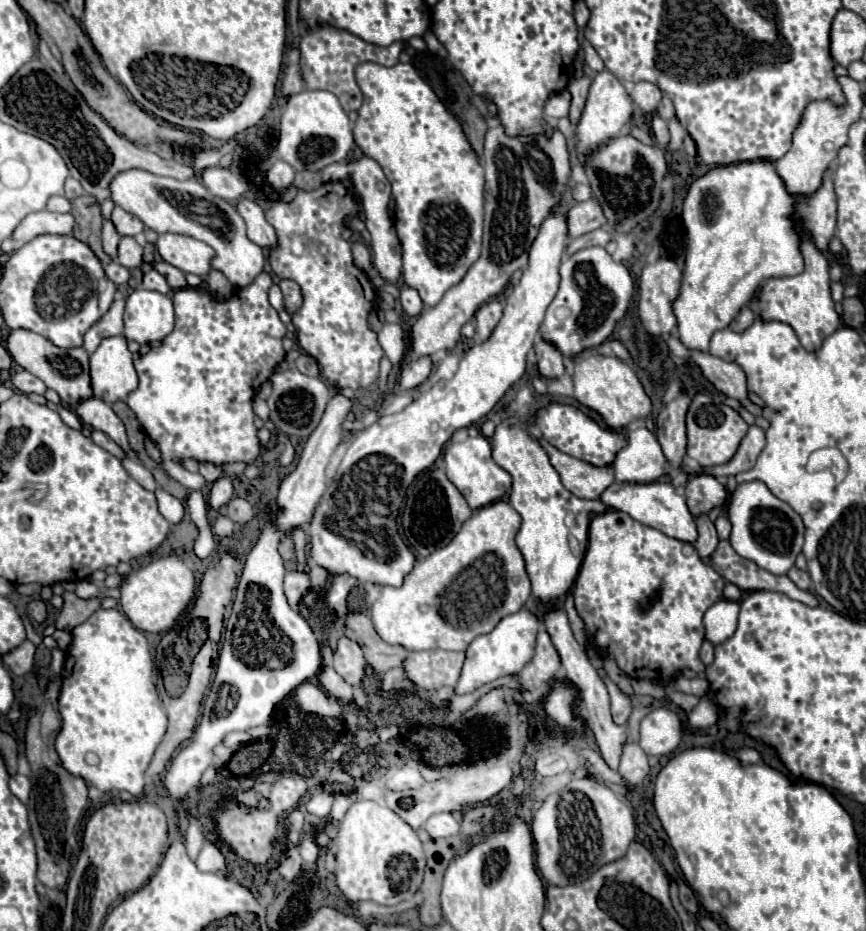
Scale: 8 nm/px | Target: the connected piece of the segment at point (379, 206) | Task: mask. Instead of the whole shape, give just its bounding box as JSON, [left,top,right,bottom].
[322,157,402,283]

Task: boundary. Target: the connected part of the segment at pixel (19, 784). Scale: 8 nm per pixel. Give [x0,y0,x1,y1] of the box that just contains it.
[10,773,30,803]

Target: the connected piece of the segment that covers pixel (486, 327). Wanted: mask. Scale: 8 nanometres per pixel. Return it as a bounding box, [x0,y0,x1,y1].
[476,299,502,341]

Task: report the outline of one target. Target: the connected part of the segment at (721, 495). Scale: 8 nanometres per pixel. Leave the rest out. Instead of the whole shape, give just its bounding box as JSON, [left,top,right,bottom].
[684,473,728,519]

